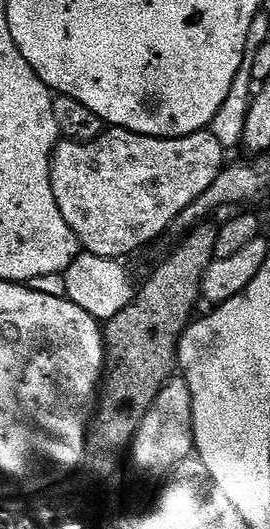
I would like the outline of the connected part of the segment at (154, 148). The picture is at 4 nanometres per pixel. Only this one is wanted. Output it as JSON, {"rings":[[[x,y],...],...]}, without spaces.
{"rings":[[[109,127],[92,140],[64,138],[52,151],[54,198],[58,198],[58,208],[79,238],[83,251],[125,258],[131,252],[138,251],[143,244],[158,239],[167,228],[173,227],[178,214],[182,214],[190,202],[199,198],[216,181],[226,164],[224,156],[226,150],[210,130],[171,140]]]}

